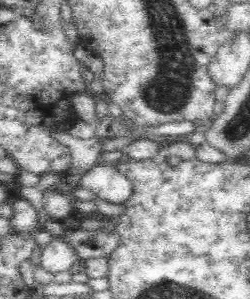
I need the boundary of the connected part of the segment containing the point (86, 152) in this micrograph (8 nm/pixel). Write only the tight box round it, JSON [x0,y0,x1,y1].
[56,133,103,184]

